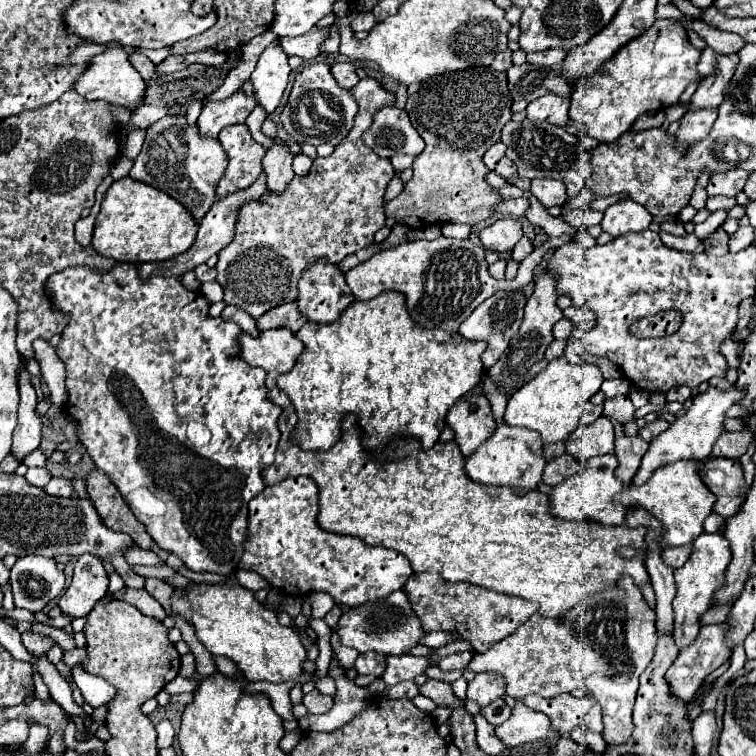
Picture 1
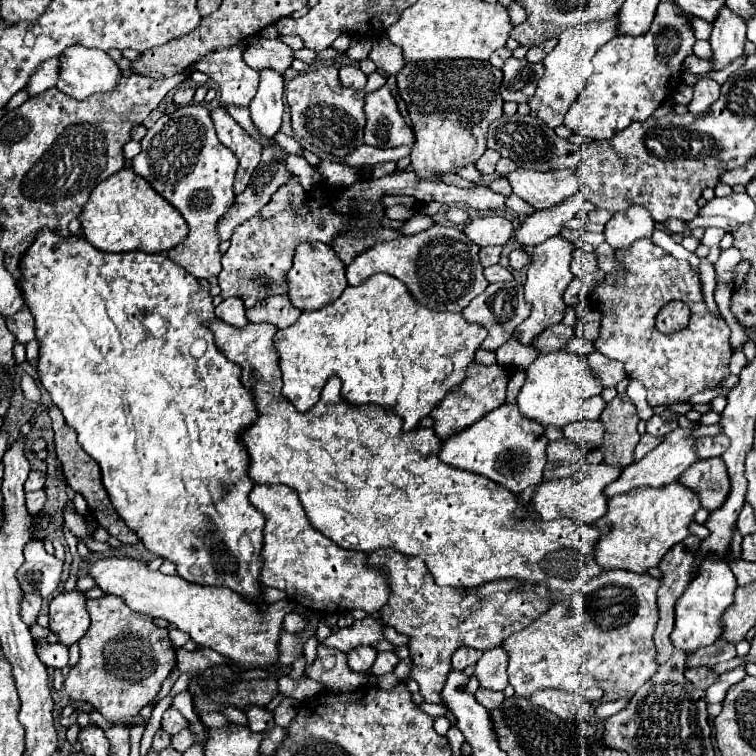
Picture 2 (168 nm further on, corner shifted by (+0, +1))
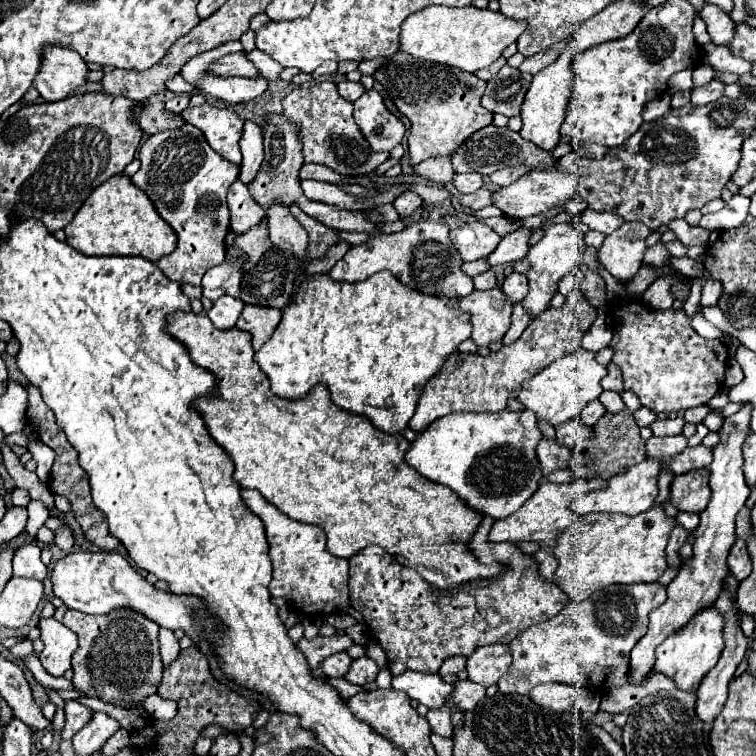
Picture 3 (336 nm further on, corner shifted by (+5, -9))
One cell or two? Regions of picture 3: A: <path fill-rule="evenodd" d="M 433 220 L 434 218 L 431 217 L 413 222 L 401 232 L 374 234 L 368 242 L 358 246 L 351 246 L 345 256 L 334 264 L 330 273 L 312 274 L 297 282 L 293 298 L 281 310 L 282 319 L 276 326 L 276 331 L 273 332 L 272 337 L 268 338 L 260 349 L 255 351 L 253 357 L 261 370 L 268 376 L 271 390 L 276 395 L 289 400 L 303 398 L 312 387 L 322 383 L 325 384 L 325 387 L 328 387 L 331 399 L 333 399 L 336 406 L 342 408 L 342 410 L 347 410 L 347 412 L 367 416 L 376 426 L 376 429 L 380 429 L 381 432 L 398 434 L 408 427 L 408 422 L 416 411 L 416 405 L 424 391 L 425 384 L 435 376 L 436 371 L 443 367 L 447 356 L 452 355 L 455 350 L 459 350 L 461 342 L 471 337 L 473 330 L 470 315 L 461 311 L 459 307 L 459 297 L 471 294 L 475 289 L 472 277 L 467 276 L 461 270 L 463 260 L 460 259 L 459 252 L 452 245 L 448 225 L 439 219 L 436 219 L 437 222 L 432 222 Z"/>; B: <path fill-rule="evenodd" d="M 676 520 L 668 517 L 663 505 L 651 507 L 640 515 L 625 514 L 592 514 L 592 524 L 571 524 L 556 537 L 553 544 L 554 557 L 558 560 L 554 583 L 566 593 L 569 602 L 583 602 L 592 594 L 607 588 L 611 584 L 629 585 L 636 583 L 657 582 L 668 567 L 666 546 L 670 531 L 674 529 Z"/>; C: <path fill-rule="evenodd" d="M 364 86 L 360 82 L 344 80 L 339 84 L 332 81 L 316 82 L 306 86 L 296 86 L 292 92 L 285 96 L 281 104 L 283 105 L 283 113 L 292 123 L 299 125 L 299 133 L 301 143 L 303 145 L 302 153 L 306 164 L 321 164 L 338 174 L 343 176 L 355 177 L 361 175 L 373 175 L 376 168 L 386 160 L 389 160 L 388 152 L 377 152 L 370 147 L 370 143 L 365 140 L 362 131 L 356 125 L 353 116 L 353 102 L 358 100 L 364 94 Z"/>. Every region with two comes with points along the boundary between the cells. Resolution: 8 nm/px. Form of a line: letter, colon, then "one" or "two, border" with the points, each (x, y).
A: two, border (329, 273), (338, 281), (352, 281), (387, 269), (407, 287), (458, 299)
B: one
C: two, border (337, 84), (337, 92), (352, 103)

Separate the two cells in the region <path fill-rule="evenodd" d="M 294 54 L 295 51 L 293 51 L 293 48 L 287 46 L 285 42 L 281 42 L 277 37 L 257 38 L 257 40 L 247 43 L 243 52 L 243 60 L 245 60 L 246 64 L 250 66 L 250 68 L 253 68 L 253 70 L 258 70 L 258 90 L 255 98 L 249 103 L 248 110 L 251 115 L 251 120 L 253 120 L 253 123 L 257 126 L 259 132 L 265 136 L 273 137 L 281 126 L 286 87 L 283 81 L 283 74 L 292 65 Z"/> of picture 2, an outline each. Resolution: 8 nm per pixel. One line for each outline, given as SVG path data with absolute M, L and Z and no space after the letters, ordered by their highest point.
M260 37L247 43L243 60L253 70L273 69L284 74L292 65L294 54L293 48L281 42L279 38Z
M262 69L258 74L258 90L255 98L249 103L248 110L259 132L273 137L282 123L286 85L283 74L277 73L277 70Z

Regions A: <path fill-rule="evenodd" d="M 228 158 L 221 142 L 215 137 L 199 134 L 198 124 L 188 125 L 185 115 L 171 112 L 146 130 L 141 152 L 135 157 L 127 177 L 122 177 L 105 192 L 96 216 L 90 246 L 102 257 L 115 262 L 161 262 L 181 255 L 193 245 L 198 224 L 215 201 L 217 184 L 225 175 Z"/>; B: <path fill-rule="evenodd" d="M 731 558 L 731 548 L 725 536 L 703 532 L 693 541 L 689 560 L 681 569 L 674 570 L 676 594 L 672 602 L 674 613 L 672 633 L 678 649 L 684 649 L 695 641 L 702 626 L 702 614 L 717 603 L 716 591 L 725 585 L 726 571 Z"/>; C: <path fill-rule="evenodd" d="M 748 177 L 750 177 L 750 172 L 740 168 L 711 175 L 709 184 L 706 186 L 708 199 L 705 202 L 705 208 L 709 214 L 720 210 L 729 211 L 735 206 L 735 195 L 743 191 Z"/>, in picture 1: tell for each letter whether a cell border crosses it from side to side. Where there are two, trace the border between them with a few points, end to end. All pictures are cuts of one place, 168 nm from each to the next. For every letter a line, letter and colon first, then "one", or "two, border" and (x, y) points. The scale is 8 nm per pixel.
A: two, border (128, 176), (154, 186), (174, 198), (197, 224)
B: one
C: two, border (708, 196), (712, 194), (726, 194), (735, 197)

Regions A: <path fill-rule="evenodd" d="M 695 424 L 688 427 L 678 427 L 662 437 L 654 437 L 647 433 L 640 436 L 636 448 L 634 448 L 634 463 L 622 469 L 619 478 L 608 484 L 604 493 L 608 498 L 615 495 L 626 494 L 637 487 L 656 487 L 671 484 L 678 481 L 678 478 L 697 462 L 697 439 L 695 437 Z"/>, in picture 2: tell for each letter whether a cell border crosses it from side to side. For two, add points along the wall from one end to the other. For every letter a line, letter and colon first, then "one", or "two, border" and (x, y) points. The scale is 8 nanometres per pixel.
A: two, border (662, 437), (657, 445), (634, 462)

